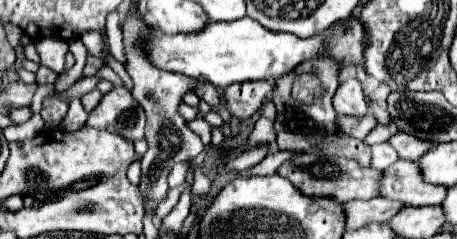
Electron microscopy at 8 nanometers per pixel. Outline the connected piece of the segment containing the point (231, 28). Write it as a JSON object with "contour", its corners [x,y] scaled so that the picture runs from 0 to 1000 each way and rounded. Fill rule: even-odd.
{"contour":[[[536,67],[510,92],[462,92],[444,134],[414,151],[370,151],[344,134],[339,151],[322,159],[317,209],[339,276],[370,301],[396,301],[418,326],[457,335],[466,360],[492,377],[514,343],[584,326],[606,335],[611,318],[646,293],[654,268],[698,234],[724,234],[724,251],[742,251],[746,276],[794,276],[794,100],[786,100],[786,75],[777,67],[759,134],[742,134],[742,100],[729,100],[716,117],[716,134],[707,134],[707,151],[654,159],[637,151],[632,134],[584,134],[584,117],[575,117],[567,92]]]}

